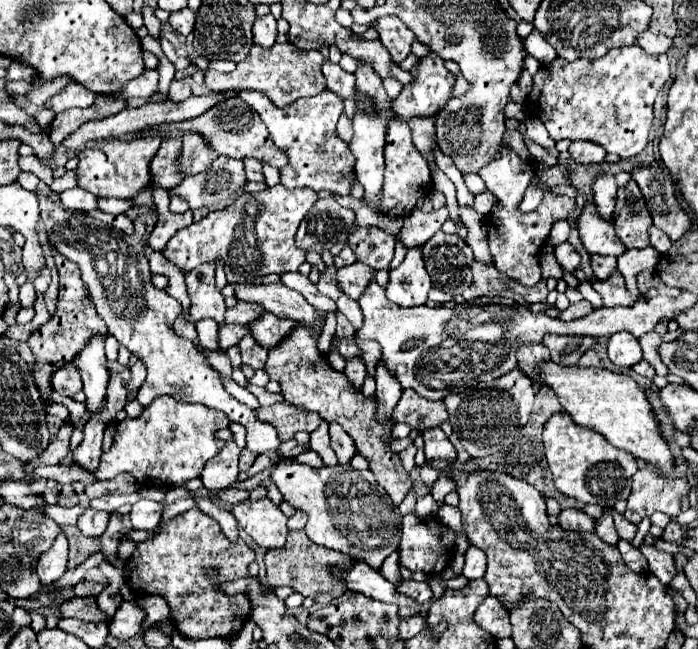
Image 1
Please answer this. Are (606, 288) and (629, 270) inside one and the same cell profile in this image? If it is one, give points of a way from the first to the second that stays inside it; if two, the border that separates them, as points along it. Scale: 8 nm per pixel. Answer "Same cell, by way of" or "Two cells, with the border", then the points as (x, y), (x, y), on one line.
Two cells, with the border (617, 269), (625, 278), (627, 291), (632, 296), (634, 296), (634, 298), (637, 299)

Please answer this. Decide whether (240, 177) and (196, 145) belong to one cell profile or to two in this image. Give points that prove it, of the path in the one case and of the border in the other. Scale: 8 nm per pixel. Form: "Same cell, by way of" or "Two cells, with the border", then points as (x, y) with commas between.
Two cells, with the border (185, 177), (203, 172), (212, 165), (212, 162), (219, 155)

